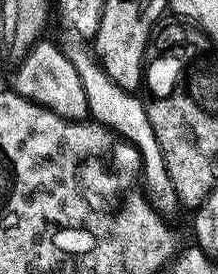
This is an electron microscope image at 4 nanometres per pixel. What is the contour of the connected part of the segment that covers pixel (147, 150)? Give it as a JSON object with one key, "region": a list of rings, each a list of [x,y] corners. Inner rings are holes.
{"region":[[[96,58],[73,59],[75,69],[83,81],[83,89],[87,93],[87,105],[92,122],[100,123],[108,127],[115,135],[121,136],[126,143],[130,143],[141,155],[141,177],[143,190],[149,204],[161,214],[162,217],[170,217],[179,211],[175,185],[171,185],[171,176],[167,174],[167,165],[163,165],[163,149],[159,149],[159,140],[155,137],[155,129],[151,129],[149,120],[149,108],[143,102],[140,103],[136,94],[124,91],[107,73],[101,68]]]}

